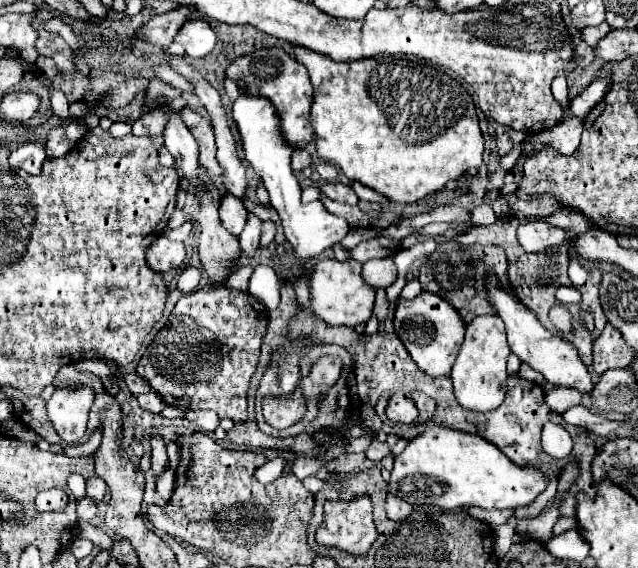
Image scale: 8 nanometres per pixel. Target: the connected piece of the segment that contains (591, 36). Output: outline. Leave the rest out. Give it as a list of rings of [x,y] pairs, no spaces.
[[[602,22],[600,26],[584,28],[584,30],[582,30],[582,40],[584,40],[588,46],[596,46],[596,44],[598,44],[610,30],[612,30],[612,28],[610,28],[606,22]]]

